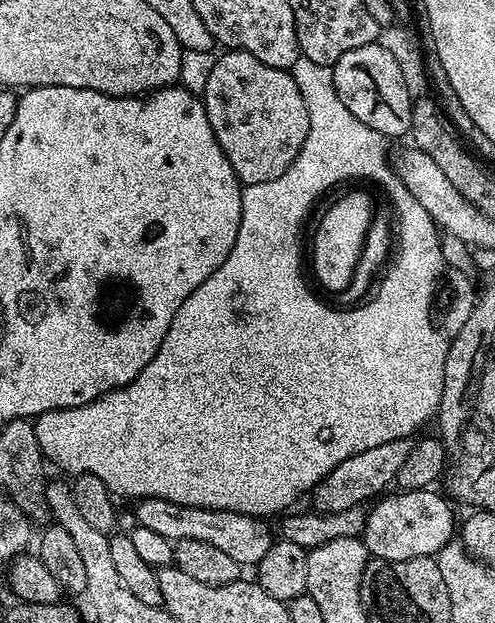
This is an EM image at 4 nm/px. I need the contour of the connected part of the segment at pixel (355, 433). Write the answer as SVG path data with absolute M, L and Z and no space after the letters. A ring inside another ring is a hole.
M299 57L290 69L295 77L297 88L301 88L301 96L305 96L305 104L309 108L309 136L305 136L305 144L301 144L301 152L297 152L297 160L277 176L277 180L265 180L265 184L243 186L241 196L241 228L237 228L237 240L233 244L233 252L225 256L225 264L205 280L192 294L185 304L177 308L177 316L173 316L173 324L169 324L169 332L165 332L165 340L161 340L161 348L145 368L128 386L119 390L110 390L97 400L80 406L70 406L64 410L50 410L34 419L37 444L41 444L41 452L48 463L56 462L68 476L77 474L92 474L97 476L111 489L112 495L120 499L160 498L173 500L173 504L200 506L210 510L236 510L238 514L282 515L290 511L295 498L306 495L341 460L349 460L349 456L357 456L357 452L365 452L369 448L377 448L377 444L389 444L389 440L411 438L414 430L419 430L427 421L436 417L441 388L445 384L445 356L447 355L448 339L438 325L431 323L431 297L435 294L435 281L439 278L439 269L444 269L442 250L439 247L440 231L413 196L409 188L395 174L389 161L389 142L382 134L373 128L361 124L341 104L341 96L337 96L333 84L331 67L315 64L312 60ZM347 176L347 180L381 180L391 190L397 200L399 210L403 210L403 252L399 256L397 266L389 272L383 288L327 288L323 278L317 272L317 264L309 250L309 242L299 232L301 218L305 218L309 204L319 194L321 188L331 184L333 180Z

